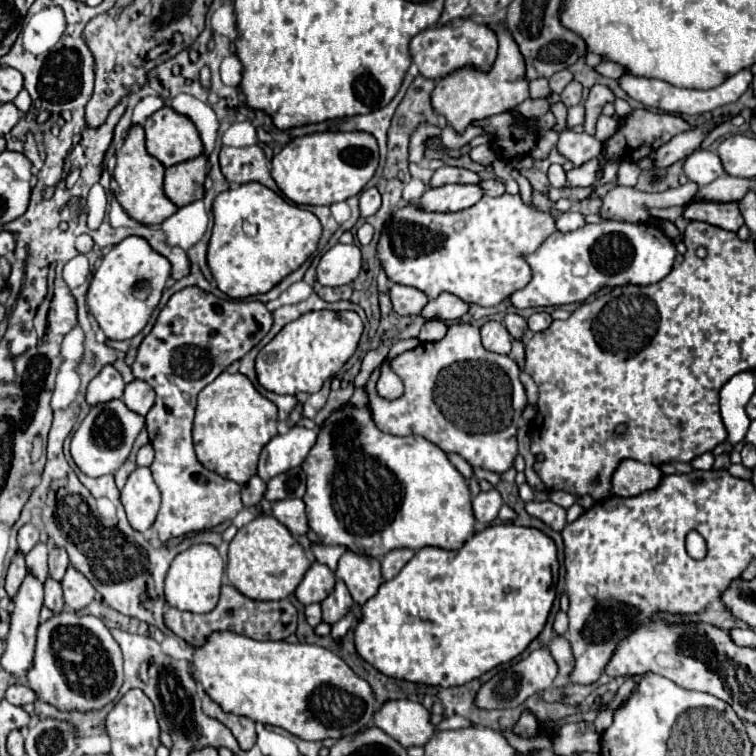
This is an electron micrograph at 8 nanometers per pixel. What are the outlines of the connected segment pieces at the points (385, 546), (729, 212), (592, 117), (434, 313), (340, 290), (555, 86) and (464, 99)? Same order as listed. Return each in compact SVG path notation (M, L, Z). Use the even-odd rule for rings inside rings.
M345 403L337 407L325 419L325 423L319 425L317 441L301 467L307 475L307 493L303 501L309 527L319 535L323 545L343 545L357 555L379 559L399 547L409 547L415 551L429 545L441 549L459 549L475 533L475 517L467 480L447 459L447 453L419 435L395 437L379 431L369 405L355 407ZM401 481L407 481L407 487L403 487Z
M705 199L691 201L683 209L683 217L687 221L705 221L727 231L739 231L739 227L745 223L737 203L715 203Z
M595 85L591 89L591 93L589 93L587 101L585 101L585 123L583 123L585 133L589 133L589 135L595 133L595 123L597 123L597 117L601 115L603 105L613 101L613 99L615 99L615 95L603 85Z
M441 293L437 299L429 301L423 307L421 317L449 321L449 319L459 319L461 315L465 315L465 311L467 311L467 303L463 303L459 297L451 293Z
M343 285L343 287L321 287L317 293L323 301L341 301L341 299L349 299L351 297L351 287Z
M565 69L561 73L557 73L550 78L549 86L553 93L560 94L563 89L572 81L573 75Z
M489 25L499 35L499 53L493 69L489 73L481 73L475 69L459 69L447 77L443 77L431 95L431 105L435 113L443 115L447 123L457 131L463 133L467 125L473 121L487 119L491 115L503 113L513 105L523 103L529 97L529 83L523 77L523 57L519 57L519 49L515 41L511 41L511 35L507 29L501 29L497 25Z

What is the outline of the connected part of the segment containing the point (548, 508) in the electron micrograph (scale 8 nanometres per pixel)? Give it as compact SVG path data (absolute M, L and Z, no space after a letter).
M525 501L525 511L537 519L541 519L545 525L549 525L555 531L561 531L565 527L565 509L555 505L553 501Z

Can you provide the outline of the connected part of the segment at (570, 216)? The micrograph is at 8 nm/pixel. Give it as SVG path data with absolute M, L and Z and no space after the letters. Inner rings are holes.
M565 212L557 221L555 221L557 229L561 232L571 232L585 225L583 215L577 212Z

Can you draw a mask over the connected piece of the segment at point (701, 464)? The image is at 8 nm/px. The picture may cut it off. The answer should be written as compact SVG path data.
M712 452L704 453L701 456L694 458L690 464L693 464L695 470L704 470L707 471L713 467L714 464L714 455Z

